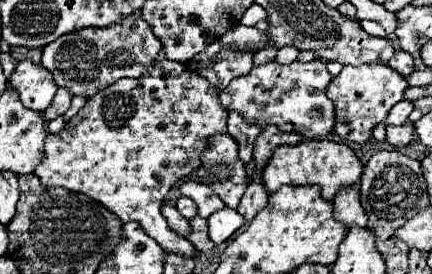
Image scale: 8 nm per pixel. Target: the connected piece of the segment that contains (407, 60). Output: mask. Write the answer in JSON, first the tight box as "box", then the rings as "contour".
{"box":[388,49,414,77],"contour":[[[398,49],[394,55],[392,55],[392,59],[388,61],[388,65],[392,65],[400,75],[404,75],[404,77],[408,77],[412,71],[414,71],[414,59],[412,59],[412,55],[410,53],[406,53],[406,51],[402,51],[402,49]]]}

